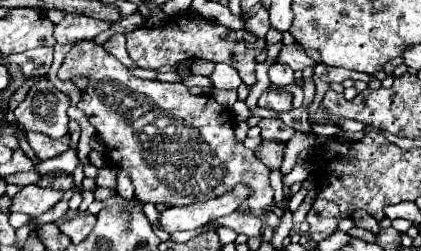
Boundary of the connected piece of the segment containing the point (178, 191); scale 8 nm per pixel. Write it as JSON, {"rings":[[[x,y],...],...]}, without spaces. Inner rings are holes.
{"rings":[[[95,42],[75,44],[67,52],[59,68],[59,80],[73,82],[73,76],[87,78],[87,88],[85,92],[81,92],[81,100],[77,108],[83,110],[87,120],[95,126],[99,140],[105,144],[109,164],[129,174],[135,186],[135,198],[151,204],[163,202],[169,206],[185,206],[199,200],[211,200],[211,198],[223,196],[229,190],[235,190],[237,184],[245,184],[253,190],[253,194],[249,194],[249,200],[241,202],[237,210],[241,214],[255,214],[259,218],[263,218],[271,210],[273,188],[269,184],[269,168],[255,158],[253,150],[247,150],[243,142],[235,138],[233,114],[225,106],[215,102],[213,96],[209,94],[193,96],[189,94],[183,82],[161,82],[161,80],[137,78],[125,64],[121,64],[101,44],[95,44]],[[159,116],[171,116],[171,126],[169,126],[171,130],[157,128]]]}

